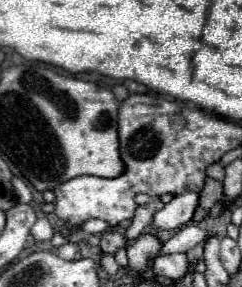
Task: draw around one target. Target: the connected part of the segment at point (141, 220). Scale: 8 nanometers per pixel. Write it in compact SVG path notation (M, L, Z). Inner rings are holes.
M151 199L147 205L139 205L137 211L135 211L135 217L133 217L133 223L131 227L125 231L125 237L127 239L137 239L153 221L153 215L163 207L163 201L161 199Z

